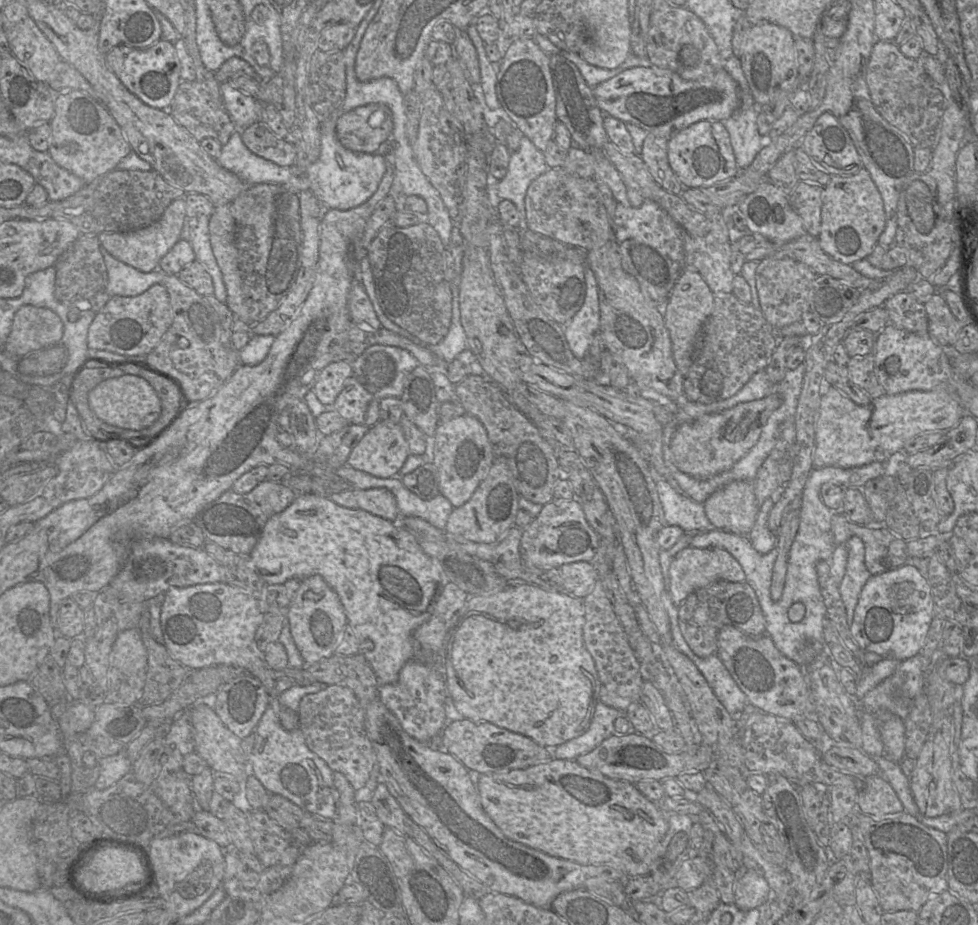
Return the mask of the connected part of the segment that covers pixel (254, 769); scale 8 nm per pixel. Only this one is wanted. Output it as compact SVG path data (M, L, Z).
M320 682L293 685L279 696L270 697L270 702L255 728L255 743L248 763L250 773L262 783L268 793L281 795L310 814L334 820L339 803L333 782L334 772L323 759L308 748L299 727L287 731L281 726L278 718L281 707L297 712L303 696L317 693L325 686Z

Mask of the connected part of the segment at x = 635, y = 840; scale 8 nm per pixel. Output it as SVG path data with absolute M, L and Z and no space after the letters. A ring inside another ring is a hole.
M552 759L548 762L531 766L525 769L516 769L507 772L481 774L477 776L477 790L479 792L484 811L503 832L503 834L518 843L544 852L550 856L570 860L581 865L609 865L620 870L625 878L649 875L650 865L654 859L654 851L668 831L667 815L664 814L655 802L647 799L636 788L635 784L614 780L601 774L599 771L587 769L575 760Z

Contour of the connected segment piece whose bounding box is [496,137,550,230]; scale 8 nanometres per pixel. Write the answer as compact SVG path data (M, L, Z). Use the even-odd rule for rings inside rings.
M526 137L520 142L519 149L511 154L507 174L496 188L497 200L510 200L519 213L519 230L526 230L525 195L532 181L550 169L541 152Z

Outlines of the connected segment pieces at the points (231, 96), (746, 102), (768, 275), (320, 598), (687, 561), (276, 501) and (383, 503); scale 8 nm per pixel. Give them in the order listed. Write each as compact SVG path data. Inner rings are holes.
M229 82L220 84L220 93L224 107L236 125L237 131L242 133L243 129L260 121L264 105L257 99L244 94Z
M732 56L724 64L725 69L738 84L740 106L723 122L729 133L739 171L746 169L766 143L757 127L758 107L741 68L740 59Z
M767 257L759 261L756 269L756 287L760 301L760 310L775 330L778 331L793 322L801 320L804 313L810 312L812 289L816 277L817 274L808 266L791 258Z
M320 575L301 580L300 586L287 609L287 623L291 636L306 665L335 654L347 617L338 594Z
M688 546L673 557L669 570L668 592L678 607L693 591L716 580L744 582L745 573L739 562L726 550L720 548L695 548Z
M265 479L246 494L238 494L232 489L226 491L199 511L194 523L202 530L206 540L240 556L249 556L266 522L273 515L285 510L297 495L289 487Z
M386 488L349 489L333 493L329 498L346 508L363 509L391 522L400 521L395 497Z

